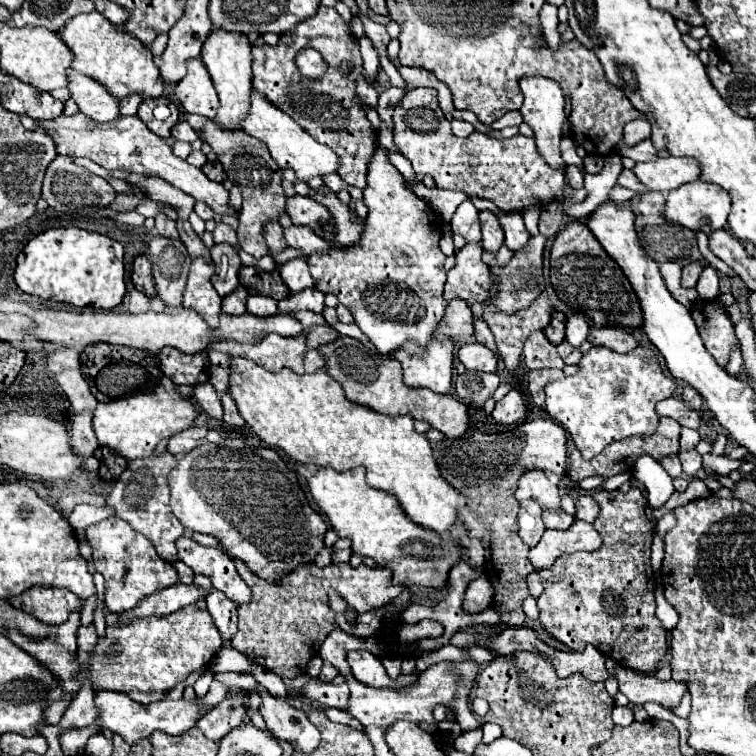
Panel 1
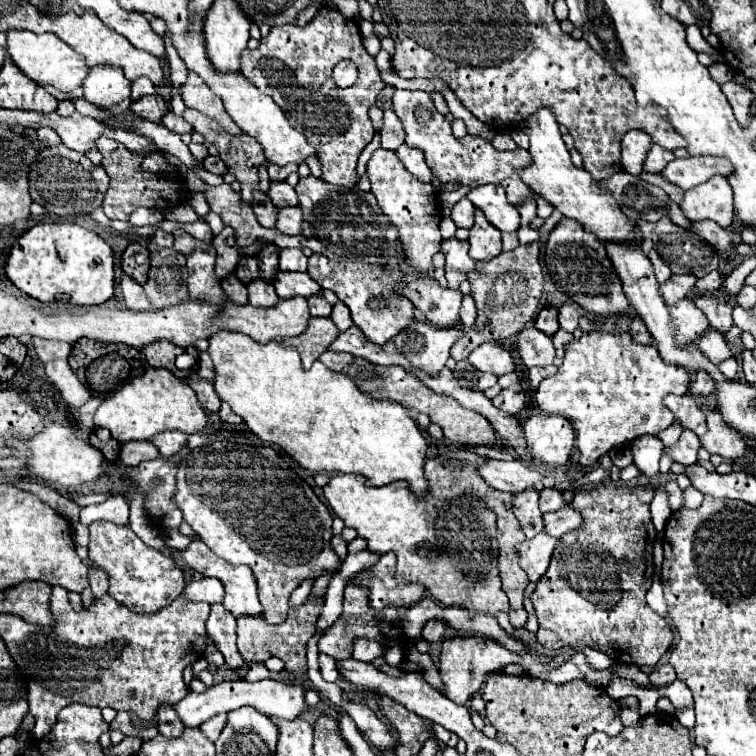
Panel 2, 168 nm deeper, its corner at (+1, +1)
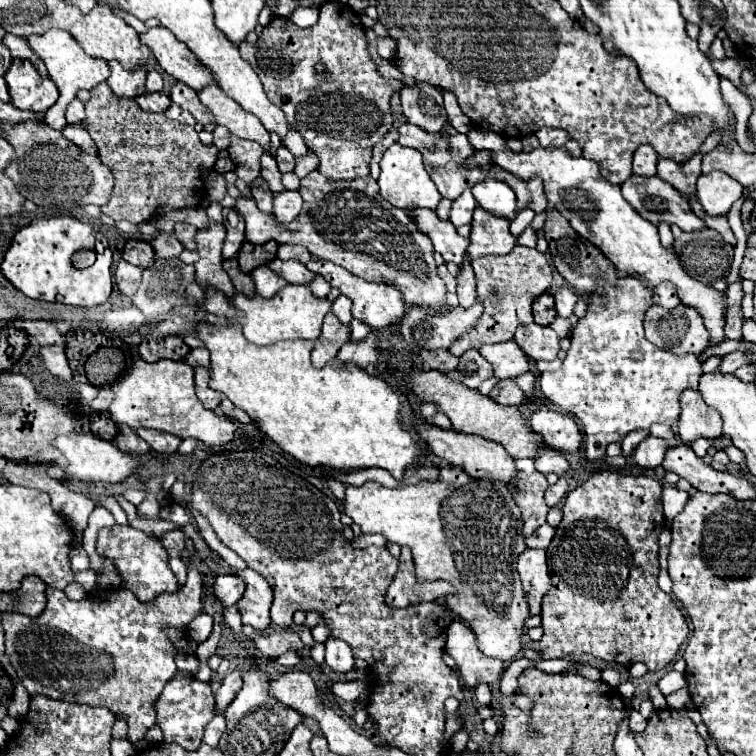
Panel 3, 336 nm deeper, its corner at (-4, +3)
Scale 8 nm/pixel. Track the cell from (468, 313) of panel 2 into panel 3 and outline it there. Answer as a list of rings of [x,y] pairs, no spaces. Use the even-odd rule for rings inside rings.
[[[464,257],[464,263],[460,267],[458,279],[458,299],[462,307],[470,307],[476,301],[476,279],[474,271],[470,267],[470,257]]]

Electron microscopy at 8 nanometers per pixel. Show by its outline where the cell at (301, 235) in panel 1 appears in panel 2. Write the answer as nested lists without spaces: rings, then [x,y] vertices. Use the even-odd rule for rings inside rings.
[[[299,207],[279,209],[277,215],[277,229],[285,235],[299,235],[303,231],[303,215]]]

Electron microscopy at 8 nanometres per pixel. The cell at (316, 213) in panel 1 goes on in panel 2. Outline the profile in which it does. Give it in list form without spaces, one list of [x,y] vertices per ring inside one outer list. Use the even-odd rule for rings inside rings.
[[[271,183],[271,189],[269,189],[269,197],[271,201],[283,209],[283,207],[297,207],[299,201],[297,201],[297,193],[295,189],[289,185],[289,183]]]

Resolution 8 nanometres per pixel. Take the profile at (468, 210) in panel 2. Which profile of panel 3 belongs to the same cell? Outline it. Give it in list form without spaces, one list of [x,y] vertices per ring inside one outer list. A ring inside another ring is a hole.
[[[464,191],[458,199],[452,201],[452,209],[450,209],[450,223],[454,227],[460,227],[460,225],[466,225],[466,223],[472,223],[472,211],[476,207],[476,199],[474,195],[468,191]]]

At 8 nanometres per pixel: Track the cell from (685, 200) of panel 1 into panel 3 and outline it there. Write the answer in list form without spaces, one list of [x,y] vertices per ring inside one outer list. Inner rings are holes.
[[[710,171],[708,175],[698,177],[698,201],[702,203],[708,215],[726,215],[736,199],[740,199],[744,187],[724,175],[724,171]]]

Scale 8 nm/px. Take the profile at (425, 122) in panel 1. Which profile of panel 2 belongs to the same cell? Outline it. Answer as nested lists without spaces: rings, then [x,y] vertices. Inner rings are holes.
[[[397,89],[393,95],[393,111],[403,123],[405,129],[405,143],[409,147],[421,149],[425,155],[425,163],[429,165],[431,173],[441,183],[461,183],[469,187],[479,187],[485,183],[501,185],[507,193],[509,203],[517,205],[525,199],[535,199],[537,195],[531,191],[529,185],[523,183],[521,171],[531,165],[531,153],[527,149],[513,149],[513,151],[497,151],[491,141],[485,141],[483,137],[467,135],[463,139],[455,139],[451,133],[449,121],[435,109],[431,97],[425,91],[409,91],[409,89]]]

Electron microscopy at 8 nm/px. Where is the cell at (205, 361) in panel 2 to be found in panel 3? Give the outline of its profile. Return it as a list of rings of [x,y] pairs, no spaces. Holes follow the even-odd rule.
[[[204,347],[192,349],[190,355],[184,357],[184,361],[186,361],[188,365],[192,365],[192,367],[206,367],[206,369],[210,369],[210,353],[208,353]]]

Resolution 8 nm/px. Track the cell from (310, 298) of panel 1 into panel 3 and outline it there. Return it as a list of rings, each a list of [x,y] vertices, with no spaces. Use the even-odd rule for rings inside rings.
[[[272,259],[268,261],[268,267],[272,271],[276,271],[278,275],[282,275],[288,283],[294,283],[294,285],[308,285],[312,279],[314,279],[314,273],[306,269],[304,263],[300,261],[282,261],[282,259]]]

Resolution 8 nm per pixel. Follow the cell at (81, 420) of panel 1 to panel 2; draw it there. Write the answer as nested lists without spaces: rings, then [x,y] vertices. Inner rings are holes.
[[[92,397],[87,403],[81,406],[78,412],[78,421],[81,425],[91,430],[94,428],[93,416],[102,401],[102,398]]]

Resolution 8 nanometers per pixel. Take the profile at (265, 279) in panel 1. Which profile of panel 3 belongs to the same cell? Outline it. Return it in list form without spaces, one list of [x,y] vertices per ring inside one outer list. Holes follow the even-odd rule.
[[[244,241],[240,253],[238,253],[238,263],[240,263],[240,269],[244,273],[250,273],[254,271],[256,267],[268,263],[270,259],[276,257],[276,247],[278,243],[276,241],[268,241],[264,245],[254,245],[254,243],[248,243]]]

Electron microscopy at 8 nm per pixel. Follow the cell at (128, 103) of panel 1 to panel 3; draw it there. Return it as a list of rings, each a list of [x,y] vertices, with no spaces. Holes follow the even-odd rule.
[[[154,69],[148,71],[146,91],[162,91],[162,75],[158,71],[154,71]]]

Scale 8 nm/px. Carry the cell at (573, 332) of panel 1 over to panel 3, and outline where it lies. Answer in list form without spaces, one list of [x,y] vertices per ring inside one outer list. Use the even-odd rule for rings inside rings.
[[[560,287],[554,293],[554,301],[556,301],[556,311],[560,317],[570,317],[574,313],[574,305],[578,301],[578,295],[570,289],[570,287]]]

